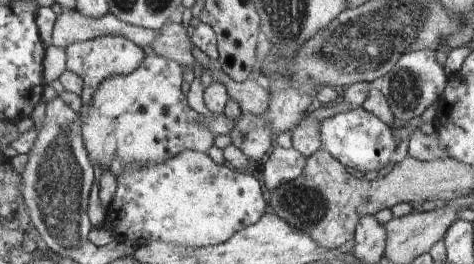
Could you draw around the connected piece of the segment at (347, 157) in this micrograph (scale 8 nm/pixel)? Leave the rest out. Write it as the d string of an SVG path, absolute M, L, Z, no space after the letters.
M359 106L357 109L321 120L320 146L345 167L354 168L364 174L373 170L378 173L385 172L393 163L392 157L396 149L391 130L379 117L374 117L373 113Z

